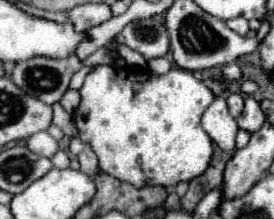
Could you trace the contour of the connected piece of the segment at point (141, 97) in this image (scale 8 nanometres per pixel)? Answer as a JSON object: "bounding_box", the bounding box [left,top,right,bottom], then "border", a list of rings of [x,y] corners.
{"bounding_box":[74,65,214,187],"border":[[[96,65],[80,89],[82,101],[74,111],[78,137],[94,149],[102,173],[108,173],[134,187],[176,187],[180,181],[192,181],[202,175],[212,161],[214,143],[200,125],[202,111],[214,101],[214,93],[186,69],[170,69],[164,75],[134,71],[128,67]]]}

